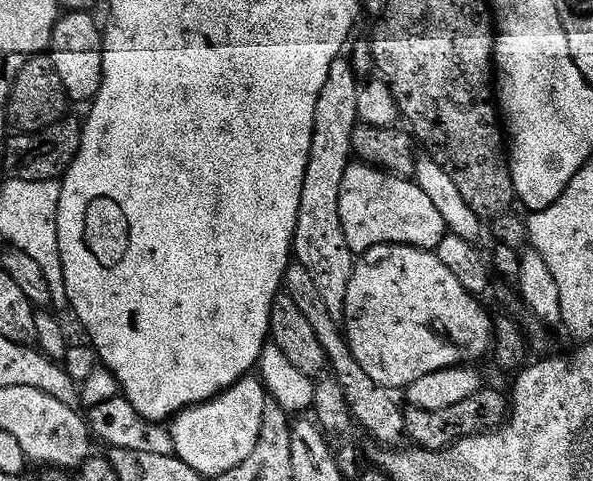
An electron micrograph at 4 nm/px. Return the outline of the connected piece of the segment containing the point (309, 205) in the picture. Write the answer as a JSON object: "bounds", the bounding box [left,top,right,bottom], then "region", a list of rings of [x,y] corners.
{"bounds":[292,59,359,319],"region":[[[345,59],[333,61],[327,71],[327,83],[323,83],[323,91],[315,107],[313,142],[303,179],[297,226],[293,236],[292,256],[296,264],[305,267],[308,275],[311,275],[312,282],[315,283],[315,288],[327,307],[329,317],[333,319],[344,314],[347,287],[351,283],[355,264],[355,254],[343,235],[339,219],[339,187],[343,187],[343,175],[348,171],[355,153],[353,138],[359,125],[358,88],[359,77],[353,72],[352,64]]]}

